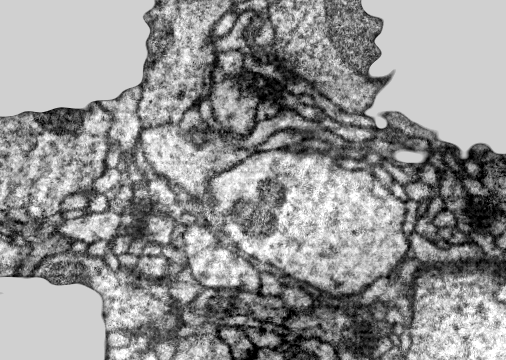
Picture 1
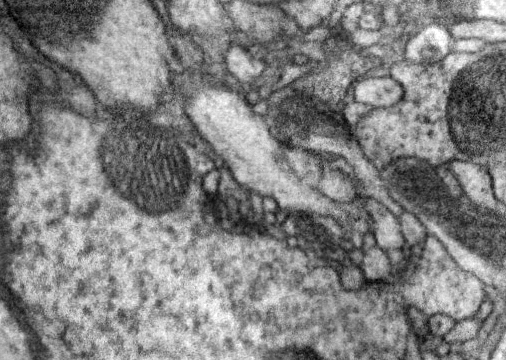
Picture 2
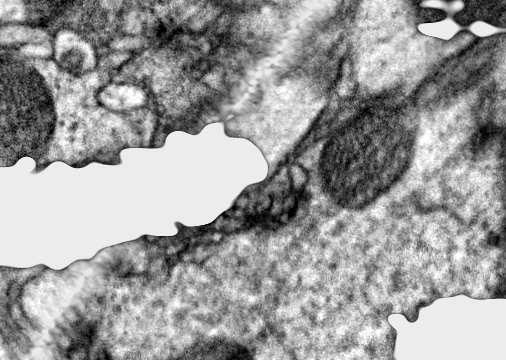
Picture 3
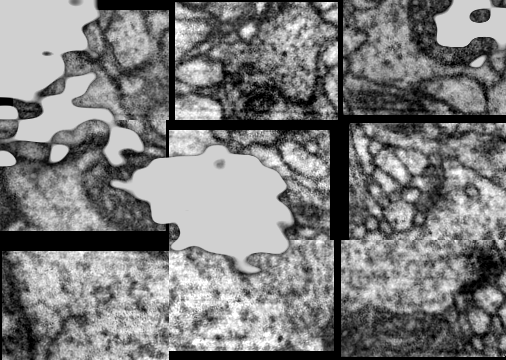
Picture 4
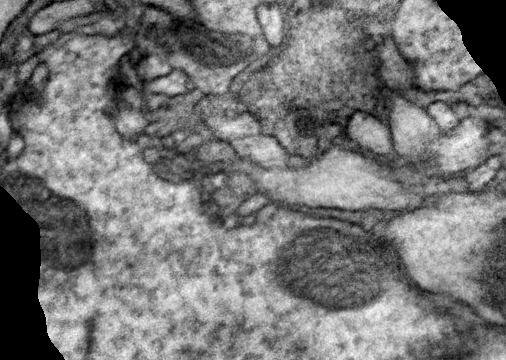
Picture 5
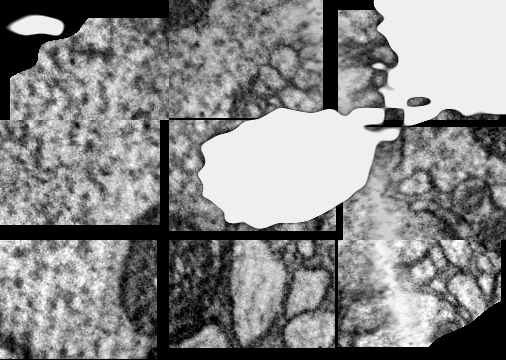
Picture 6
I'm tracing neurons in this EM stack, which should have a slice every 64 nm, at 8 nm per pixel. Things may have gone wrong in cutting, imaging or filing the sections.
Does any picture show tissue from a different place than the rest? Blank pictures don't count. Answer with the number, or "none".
1

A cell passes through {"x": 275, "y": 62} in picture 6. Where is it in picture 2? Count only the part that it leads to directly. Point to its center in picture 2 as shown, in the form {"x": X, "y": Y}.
{"x": 375, "y": 266}

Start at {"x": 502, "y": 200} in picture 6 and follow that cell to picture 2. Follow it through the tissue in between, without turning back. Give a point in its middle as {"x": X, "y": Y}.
{"x": 474, "y": 45}

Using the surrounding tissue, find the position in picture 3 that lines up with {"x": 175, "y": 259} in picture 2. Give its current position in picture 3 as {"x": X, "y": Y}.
{"x": 334, "y": 253}

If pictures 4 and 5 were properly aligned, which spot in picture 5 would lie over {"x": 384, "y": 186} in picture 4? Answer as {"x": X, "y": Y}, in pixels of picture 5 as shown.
{"x": 158, "y": 106}

